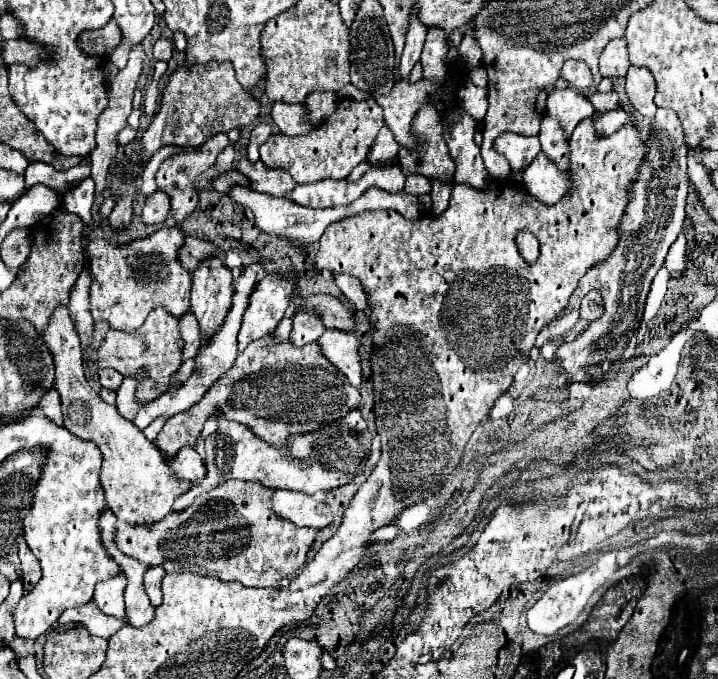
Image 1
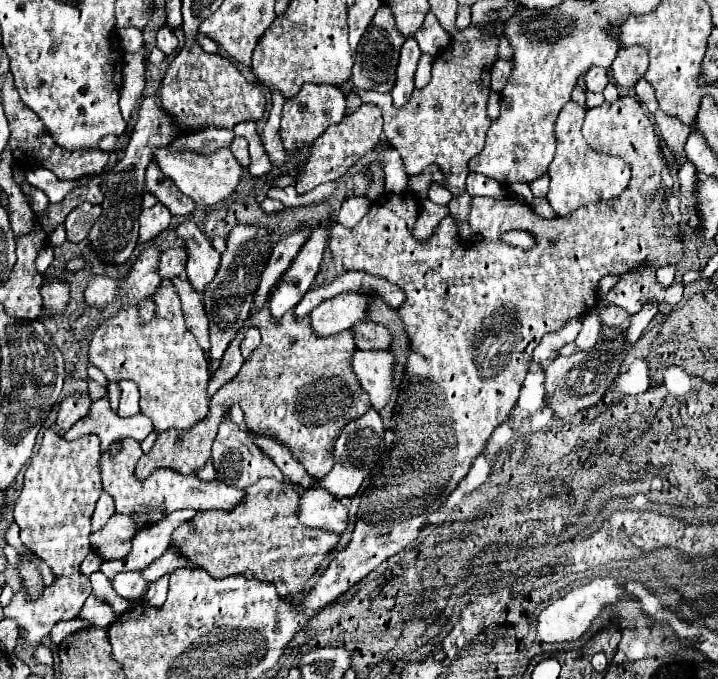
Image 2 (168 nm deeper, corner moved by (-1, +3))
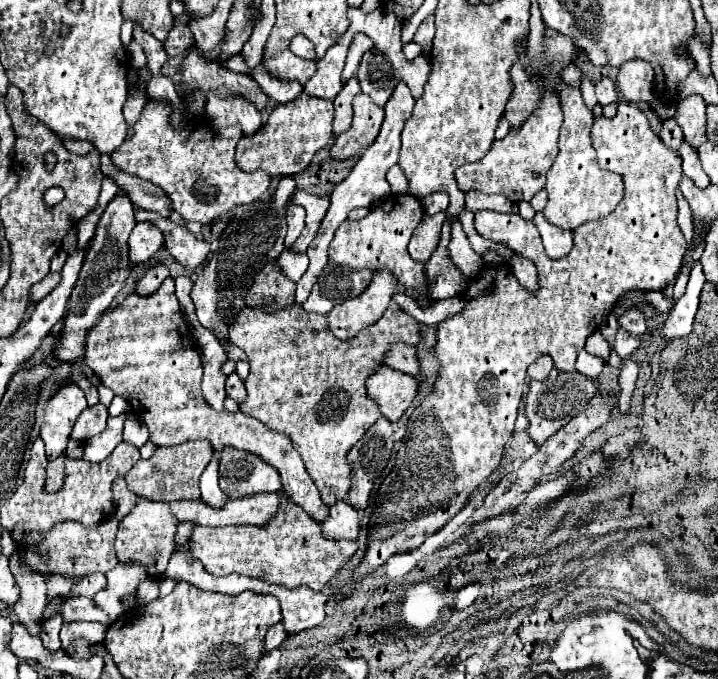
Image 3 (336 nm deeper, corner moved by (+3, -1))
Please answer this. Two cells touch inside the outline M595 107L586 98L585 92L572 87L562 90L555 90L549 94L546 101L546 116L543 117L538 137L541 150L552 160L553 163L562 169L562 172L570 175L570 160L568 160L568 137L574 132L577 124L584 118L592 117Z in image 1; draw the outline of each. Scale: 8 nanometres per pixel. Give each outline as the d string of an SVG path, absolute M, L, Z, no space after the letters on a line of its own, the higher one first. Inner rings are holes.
M572 87L555 90L546 101L546 115L559 121L565 136L571 137L577 124L592 117L595 107L586 98L585 92Z
M545 116L542 119L538 137L541 150L562 169L562 172L570 175L570 160L568 160L568 136L565 136L560 128L559 121Z

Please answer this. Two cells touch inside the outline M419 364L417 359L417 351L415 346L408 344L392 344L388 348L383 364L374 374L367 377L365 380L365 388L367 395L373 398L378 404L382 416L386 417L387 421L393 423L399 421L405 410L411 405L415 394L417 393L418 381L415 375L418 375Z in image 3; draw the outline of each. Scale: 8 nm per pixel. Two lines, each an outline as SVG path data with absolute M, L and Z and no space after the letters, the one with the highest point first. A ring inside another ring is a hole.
M400 343L392 344L383 357L383 364L409 376L418 375L419 364L415 346Z
M382 364L377 372L367 377L365 388L367 395L378 404L382 416L395 423L411 405L419 389L418 383L415 376Z

